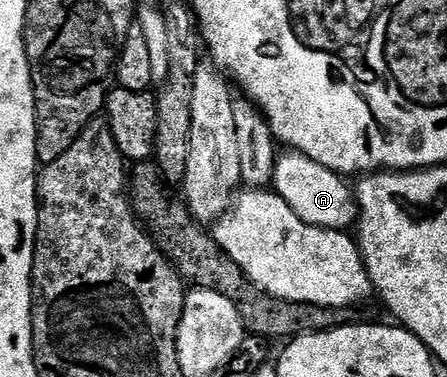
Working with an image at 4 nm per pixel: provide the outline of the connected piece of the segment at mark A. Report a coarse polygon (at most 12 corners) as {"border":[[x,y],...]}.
{"border":[[281,153],[274,193],[303,222],[347,231],[353,187],[305,154]]}

